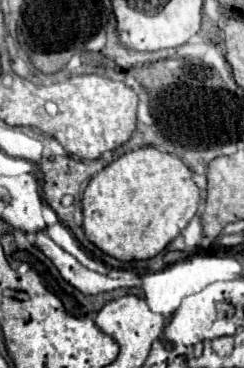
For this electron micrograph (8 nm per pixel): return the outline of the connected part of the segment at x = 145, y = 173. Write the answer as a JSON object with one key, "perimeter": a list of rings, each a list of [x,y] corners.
{"perimeter":[[[142,147],[124,153],[88,183],[82,199],[82,227],[88,241],[106,255],[118,261],[144,261],[156,257],[184,231],[198,203],[200,189],[192,181],[192,171],[178,157]]]}

